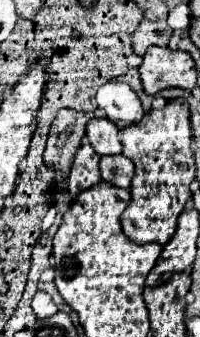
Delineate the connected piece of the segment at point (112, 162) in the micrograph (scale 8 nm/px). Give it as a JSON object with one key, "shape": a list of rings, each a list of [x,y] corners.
{"shape":[[[104,155],[100,159],[100,173],[102,179],[116,185],[116,187],[130,187],[130,181],[134,177],[134,165],[124,155]]]}

